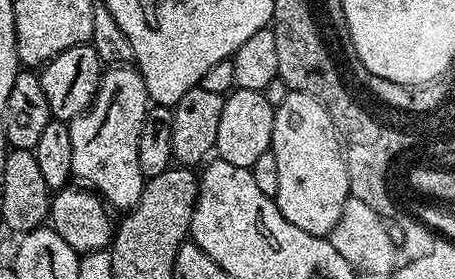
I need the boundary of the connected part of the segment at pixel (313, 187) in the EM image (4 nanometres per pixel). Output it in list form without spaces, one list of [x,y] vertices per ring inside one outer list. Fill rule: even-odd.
[[[289,91],[287,98],[283,98],[283,102],[279,102],[279,106],[273,110],[271,142],[271,151],[279,173],[279,190],[275,199],[283,218],[287,218],[287,222],[292,222],[294,226],[299,226],[299,230],[307,230],[307,234],[328,237],[350,198],[345,153],[331,114],[327,114],[325,107],[311,94]]]

